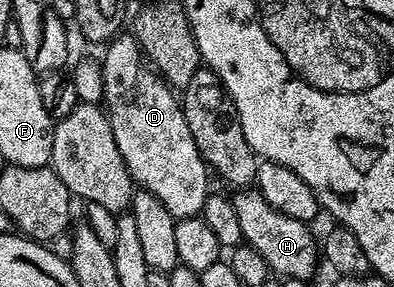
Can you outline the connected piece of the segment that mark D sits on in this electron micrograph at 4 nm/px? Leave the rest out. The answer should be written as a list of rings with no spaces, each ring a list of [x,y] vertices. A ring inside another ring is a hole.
[[[117,34],[105,51],[104,59],[100,61],[102,101],[115,142],[133,182],[162,199],[163,206],[177,219],[201,214],[210,193],[210,171],[190,135],[179,98],[171,86],[146,64],[133,34]]]

